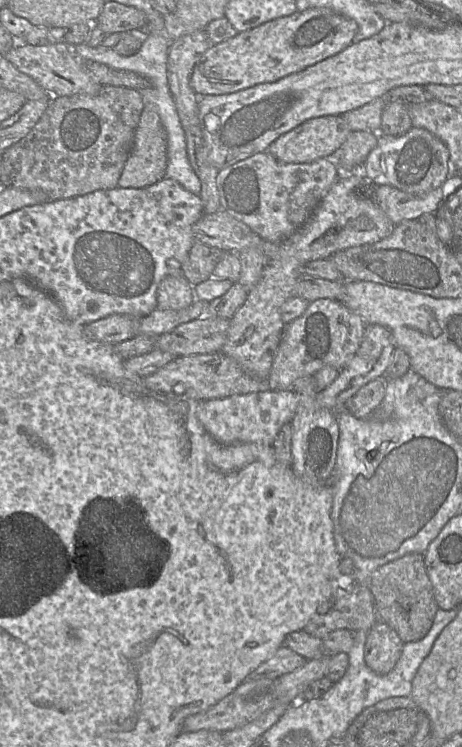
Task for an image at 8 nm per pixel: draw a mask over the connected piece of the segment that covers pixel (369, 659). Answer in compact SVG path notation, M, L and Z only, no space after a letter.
M378 621L367 633L364 646L366 665L378 675L389 673L400 658L403 645L392 628Z

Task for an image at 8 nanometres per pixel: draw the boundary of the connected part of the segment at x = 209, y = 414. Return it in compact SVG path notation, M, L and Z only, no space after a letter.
M263 390L200 401L197 416L205 430L222 444L254 442L272 446L281 427L292 422L298 402L292 390Z

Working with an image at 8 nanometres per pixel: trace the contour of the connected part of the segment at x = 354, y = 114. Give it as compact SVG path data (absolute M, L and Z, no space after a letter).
M388 97L377 98L362 107L337 116L344 118L351 132L366 131L379 134L382 112L388 102Z

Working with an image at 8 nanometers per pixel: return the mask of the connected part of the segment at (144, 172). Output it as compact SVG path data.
M145 104L135 131L133 146L118 180L122 188L141 188L165 177L167 167L167 137L153 104Z

